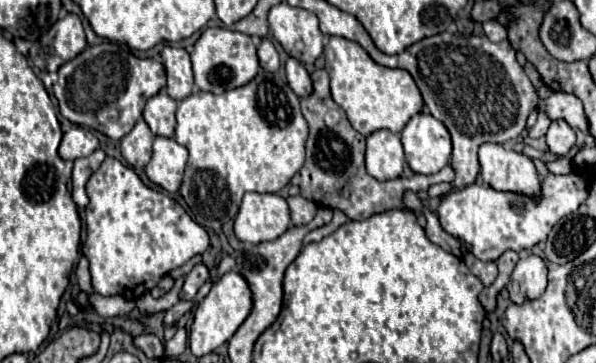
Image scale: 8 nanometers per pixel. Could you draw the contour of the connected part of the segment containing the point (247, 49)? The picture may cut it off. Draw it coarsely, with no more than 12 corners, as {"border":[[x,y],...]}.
{"border":[[205,29],[191,53],[195,85],[223,93],[259,71],[251,37]]}

